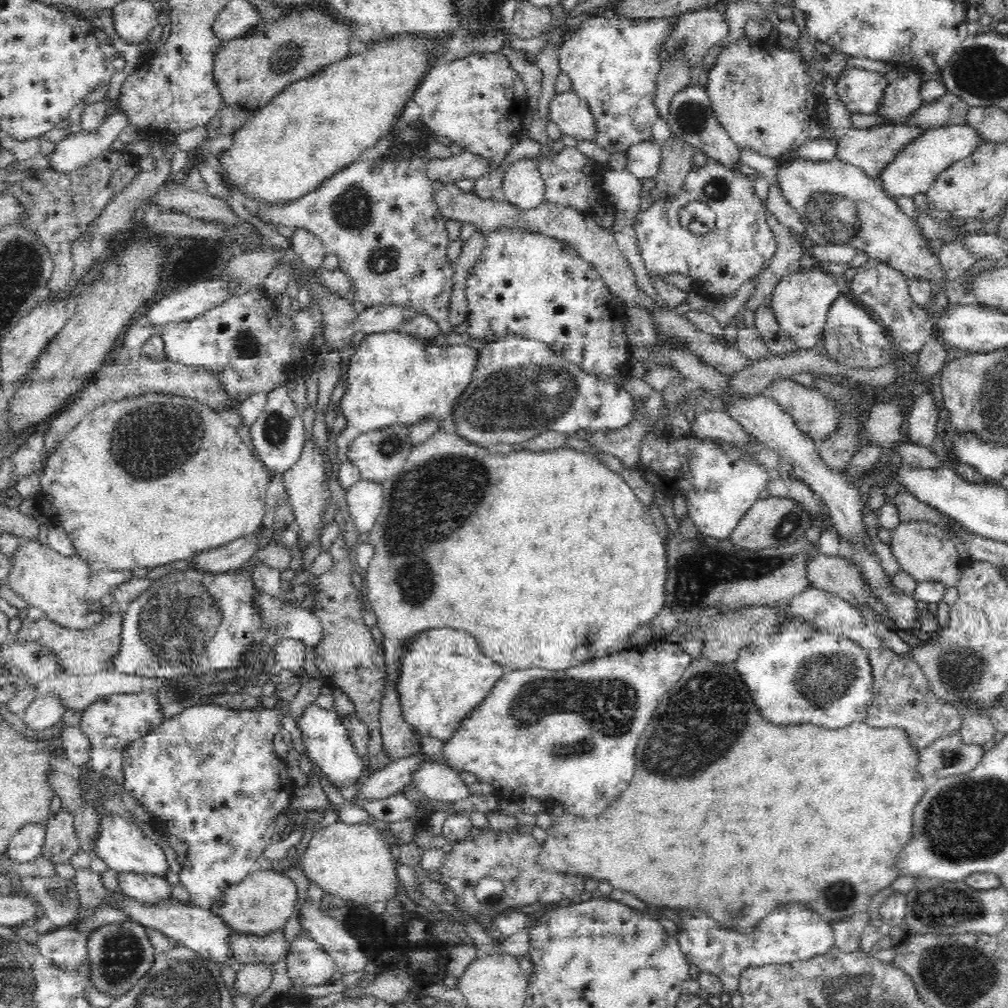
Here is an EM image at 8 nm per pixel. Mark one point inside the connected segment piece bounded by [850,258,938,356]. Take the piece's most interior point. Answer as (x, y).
(879, 287)

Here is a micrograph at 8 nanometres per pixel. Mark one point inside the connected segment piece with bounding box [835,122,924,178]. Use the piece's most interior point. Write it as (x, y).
(871, 149)

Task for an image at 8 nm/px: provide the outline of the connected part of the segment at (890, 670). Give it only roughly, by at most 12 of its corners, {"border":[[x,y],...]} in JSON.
{"border":[[866,649],[866,723],[902,728],[919,750],[961,728],[910,655]]}

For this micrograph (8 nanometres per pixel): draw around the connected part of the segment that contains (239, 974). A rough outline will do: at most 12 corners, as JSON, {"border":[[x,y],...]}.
{"border":[[272,963],[240,965],[232,989],[256,1000],[273,979]]}

